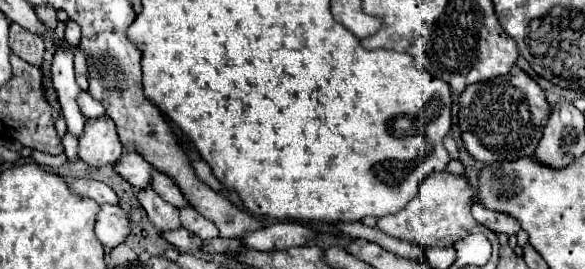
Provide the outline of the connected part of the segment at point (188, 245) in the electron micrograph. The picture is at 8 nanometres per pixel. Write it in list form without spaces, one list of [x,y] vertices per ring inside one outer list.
[[[178,227],[174,231],[164,231],[164,239],[170,241],[178,251],[188,253],[188,251],[196,251],[202,245],[202,239],[190,235],[190,231],[186,231],[184,227]]]

